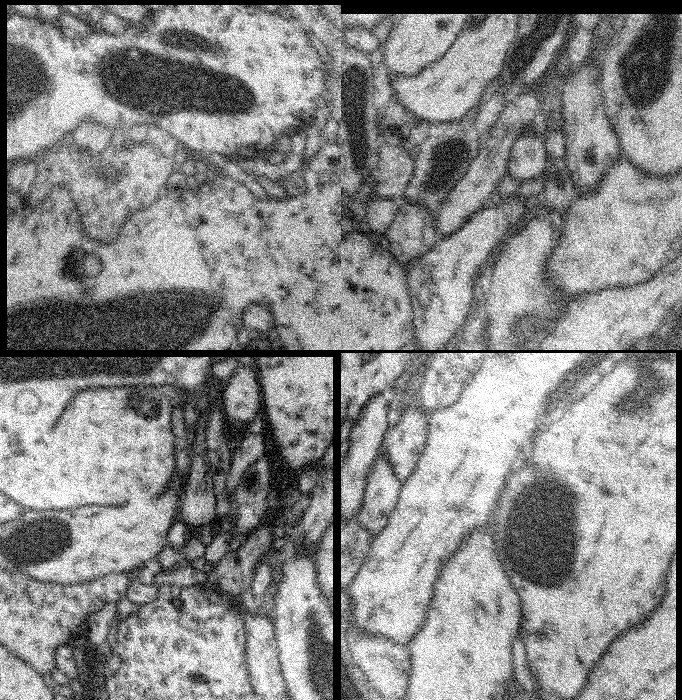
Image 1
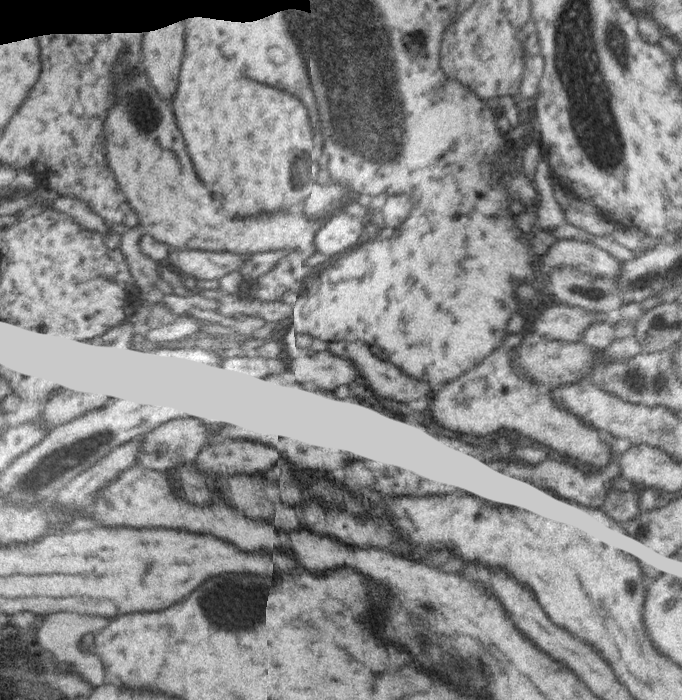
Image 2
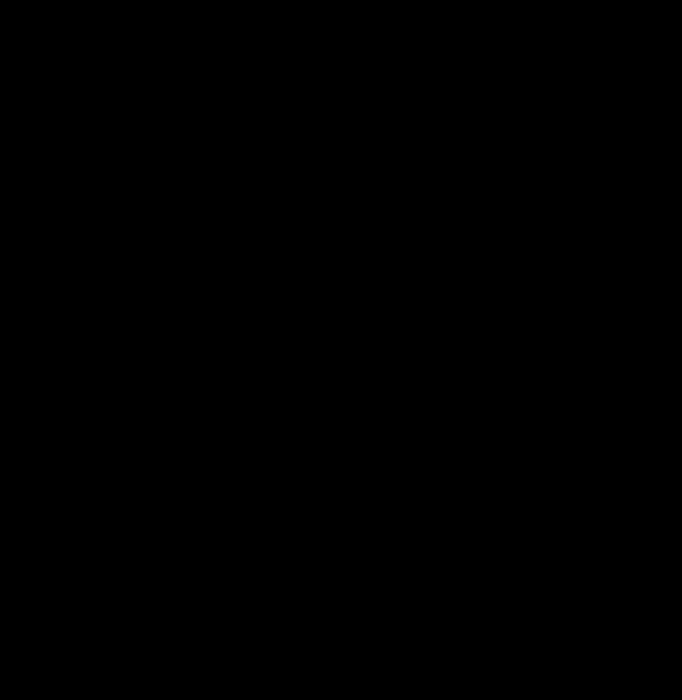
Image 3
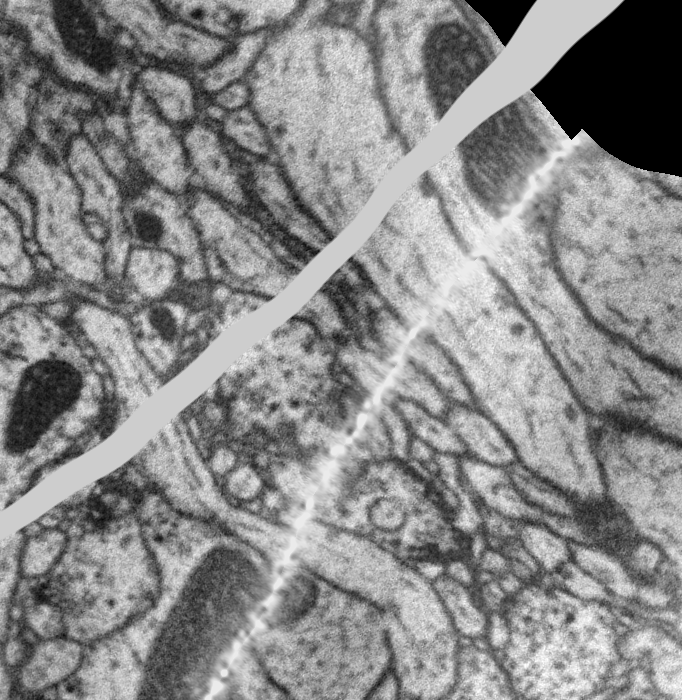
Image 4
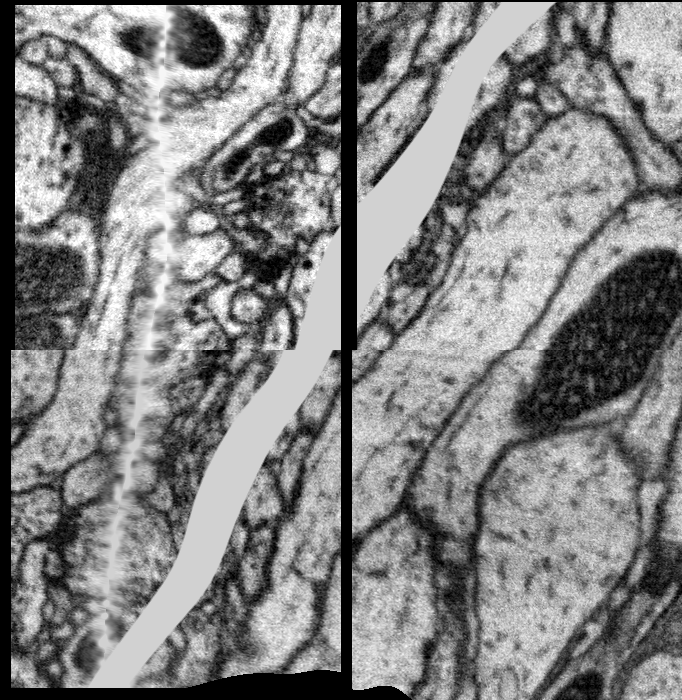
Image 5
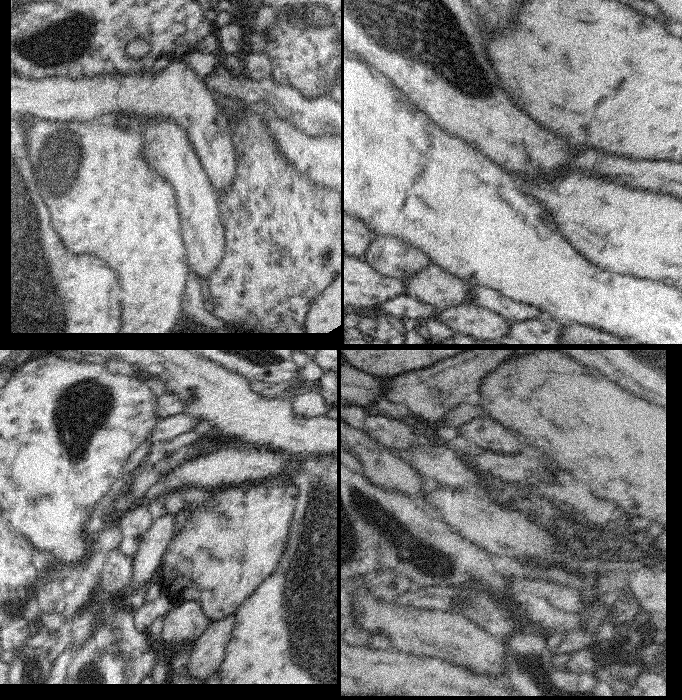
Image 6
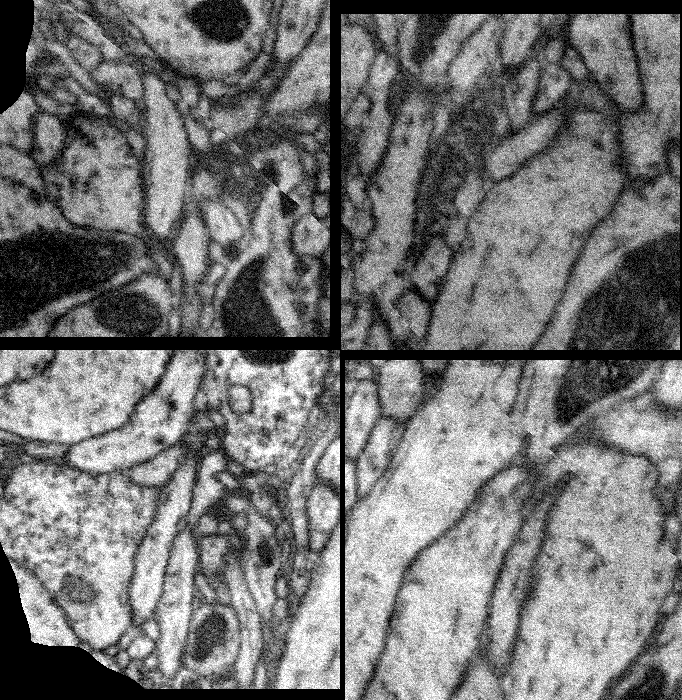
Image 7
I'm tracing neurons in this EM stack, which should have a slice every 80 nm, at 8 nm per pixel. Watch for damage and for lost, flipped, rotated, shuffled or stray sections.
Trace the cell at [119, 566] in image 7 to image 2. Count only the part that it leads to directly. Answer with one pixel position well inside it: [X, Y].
[58, 130]

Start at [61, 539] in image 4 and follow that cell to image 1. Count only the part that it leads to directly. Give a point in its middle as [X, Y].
[93, 138]

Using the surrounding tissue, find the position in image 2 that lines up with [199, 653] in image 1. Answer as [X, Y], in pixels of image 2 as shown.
[66, 294]

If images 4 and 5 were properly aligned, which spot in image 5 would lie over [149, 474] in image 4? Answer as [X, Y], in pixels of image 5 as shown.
[137, 151]

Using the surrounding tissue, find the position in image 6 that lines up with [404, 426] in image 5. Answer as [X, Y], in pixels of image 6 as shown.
[475, 204]

